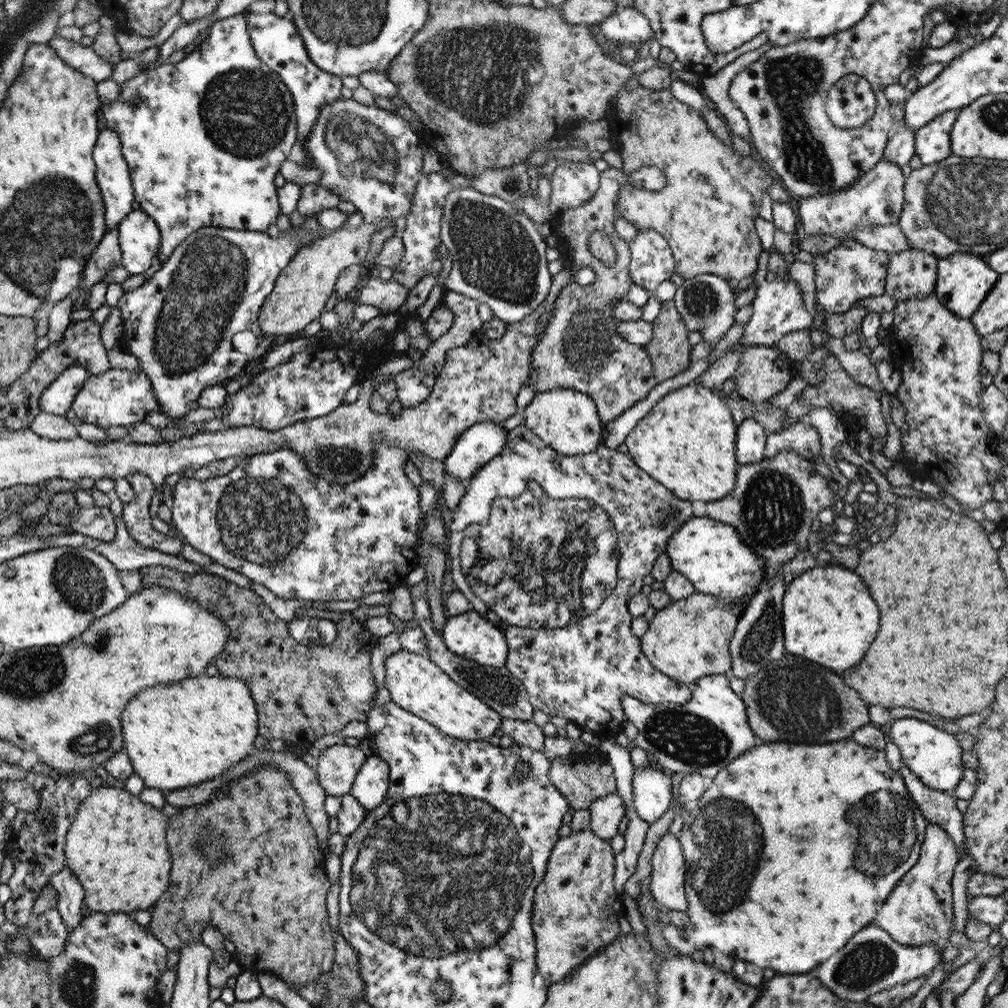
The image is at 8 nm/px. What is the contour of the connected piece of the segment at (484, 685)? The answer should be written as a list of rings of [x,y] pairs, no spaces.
[[[426,592],[414,602],[413,620],[418,624],[420,630],[426,633],[426,640],[428,640],[426,655],[432,662],[435,662],[436,665],[446,672],[457,685],[475,694],[476,697],[480,698],[488,706],[491,706],[503,718],[532,721],[532,714],[534,714],[535,708],[529,701],[529,696],[522,681],[518,680],[506,666],[500,666],[500,668],[482,666],[473,660],[468,660],[448,650],[443,639],[443,633],[434,630],[432,615],[430,615],[430,603],[428,602],[428,597],[426,597]]]

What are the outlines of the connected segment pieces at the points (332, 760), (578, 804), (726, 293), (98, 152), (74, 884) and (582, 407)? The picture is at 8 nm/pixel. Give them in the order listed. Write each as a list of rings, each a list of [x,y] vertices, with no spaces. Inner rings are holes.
[[[330,746],[318,756],[317,780],[327,795],[344,796],[351,792],[366,761],[366,754],[359,747]]]
[[[599,749],[585,756],[570,756],[552,759],[553,764],[549,773],[551,782],[558,787],[560,793],[567,798],[569,806],[577,810],[589,809],[597,798],[616,793],[618,788],[611,764]]]
[[[708,273],[685,279],[684,283],[677,287],[673,303],[678,313],[682,315],[686,329],[690,332],[698,331],[702,334],[704,343],[715,346],[732,324],[736,323],[734,320],[737,311],[734,306],[736,295],[737,291],[732,290],[728,281]]]
[[[108,128],[100,130],[99,142],[95,148],[95,166],[103,204],[107,206],[108,230],[116,229],[120,221],[128,216],[133,210],[132,202],[135,199],[134,180],[131,178],[130,167],[127,165],[122,148],[122,140],[114,130]]]
[[[64,864],[64,869],[50,876],[49,884],[51,884],[60,896],[60,901],[57,904],[57,911],[62,915],[66,927],[67,934],[70,934],[72,929],[76,929],[83,919],[80,910],[84,903],[84,888],[74,872],[68,865]]]
[[[570,389],[537,392],[530,405],[522,411],[524,424],[558,454],[583,455],[602,444],[603,422],[596,404],[584,393]]]

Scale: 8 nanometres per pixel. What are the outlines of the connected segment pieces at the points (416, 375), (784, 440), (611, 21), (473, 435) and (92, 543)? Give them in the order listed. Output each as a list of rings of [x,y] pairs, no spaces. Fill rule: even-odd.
[[[416,366],[395,373],[393,381],[397,386],[397,400],[405,409],[413,408],[427,400],[435,384],[435,378],[424,374]]]
[[[805,419],[786,426],[780,432],[767,434],[764,454],[774,458],[782,450],[796,450],[800,456],[810,458],[820,452],[820,447],[818,429]]]
[[[636,7],[618,9],[599,25],[600,34],[621,45],[638,47],[642,43],[650,44],[653,35],[650,21]]]
[[[478,422],[458,437],[454,448],[445,458],[445,472],[460,482],[470,480],[491,458],[504,450],[510,432],[496,422]]]
[[[116,516],[114,520],[116,524],[115,541],[103,542],[90,539],[85,546],[106,555],[119,570],[134,570],[144,566],[168,566],[188,574],[202,573],[202,569],[196,563],[188,561],[179,554],[166,554],[142,546],[131,538],[122,516]]]

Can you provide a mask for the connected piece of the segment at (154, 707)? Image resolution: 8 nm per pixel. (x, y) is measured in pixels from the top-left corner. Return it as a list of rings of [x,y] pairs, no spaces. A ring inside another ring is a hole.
[[[222,674],[210,676],[196,675],[184,682],[174,682],[172,686],[152,686],[132,698],[132,706],[124,710],[124,752],[130,756],[133,773],[138,775],[145,787],[161,791],[174,791],[192,787],[206,780],[212,780],[226,772],[230,766],[250,757],[254,750],[254,740],[258,736],[256,724],[256,704],[250,696],[251,688],[243,680],[224,677]]]

